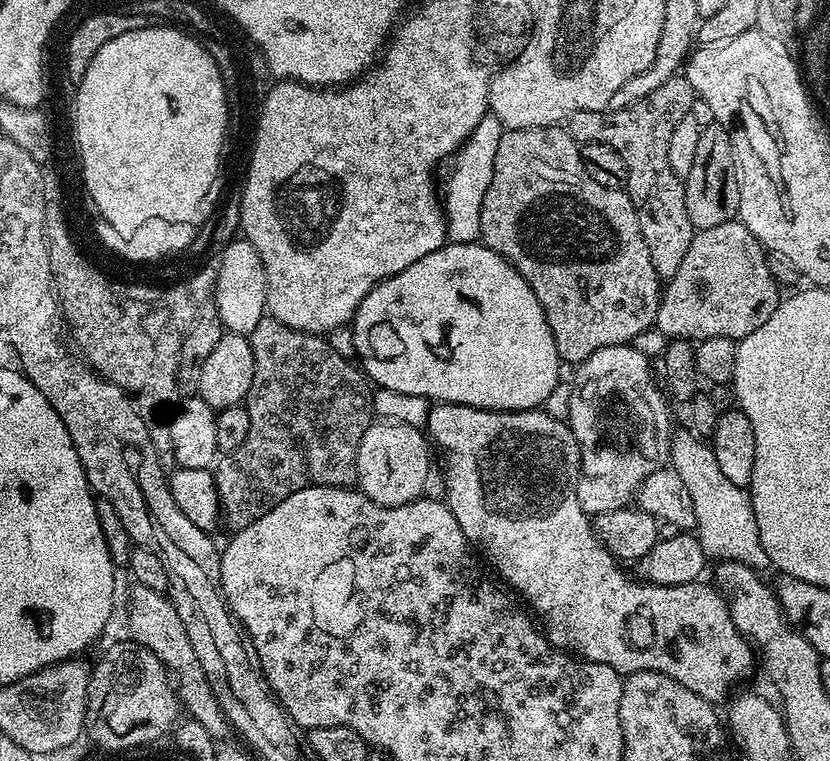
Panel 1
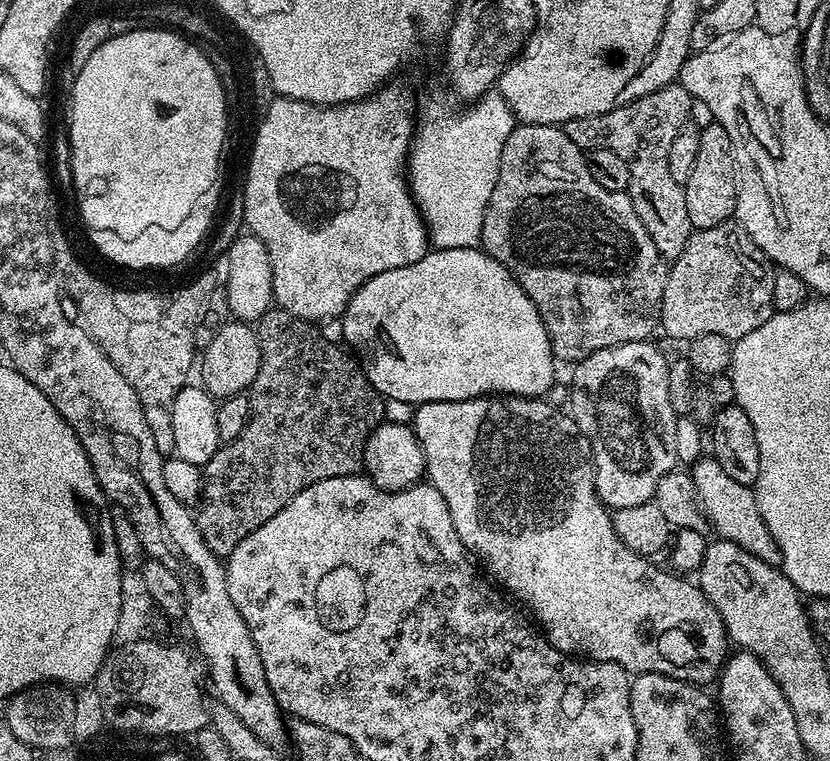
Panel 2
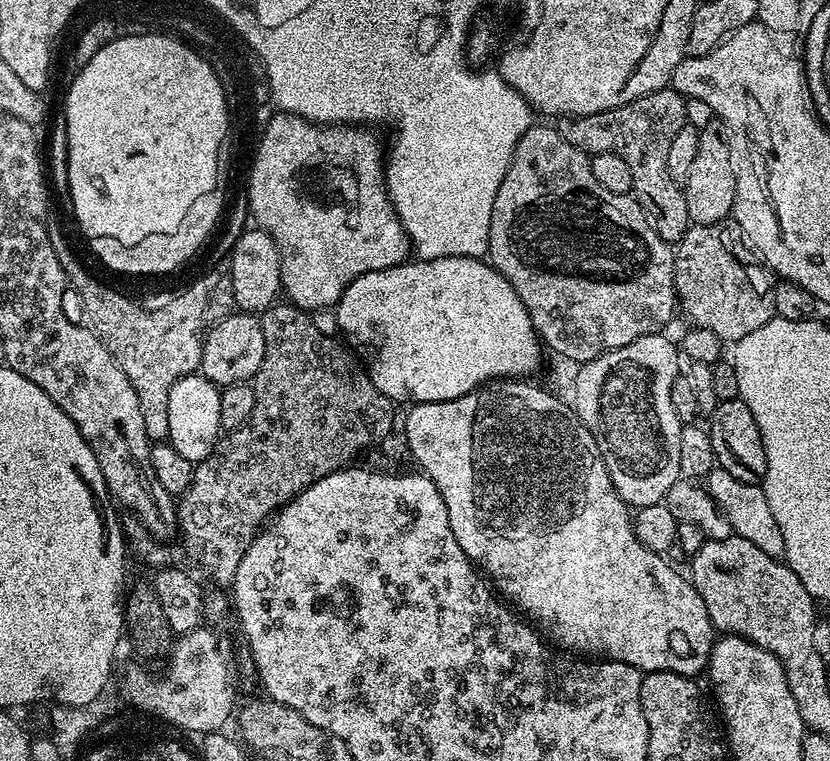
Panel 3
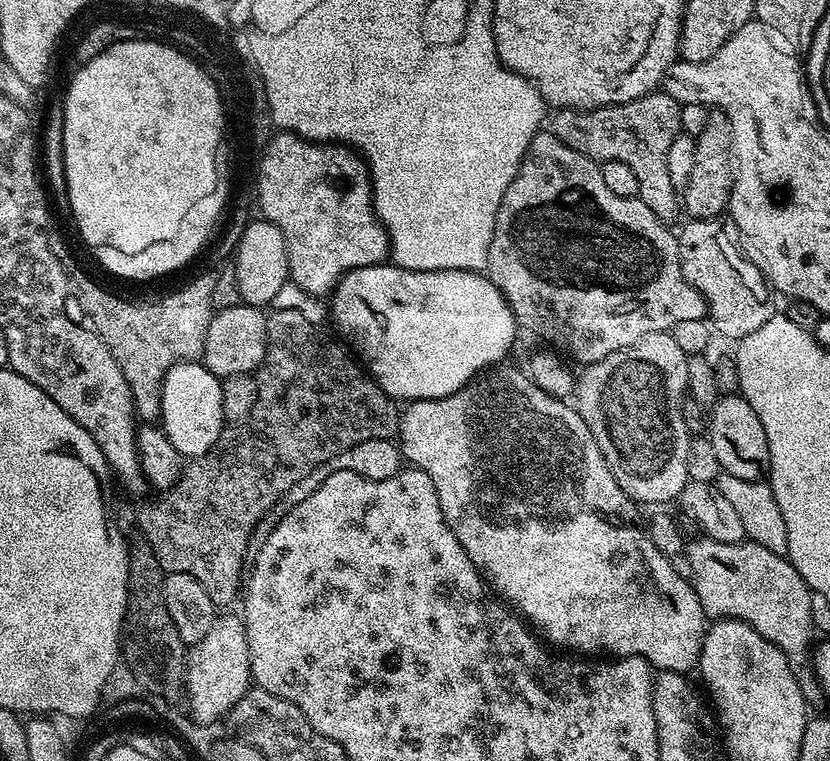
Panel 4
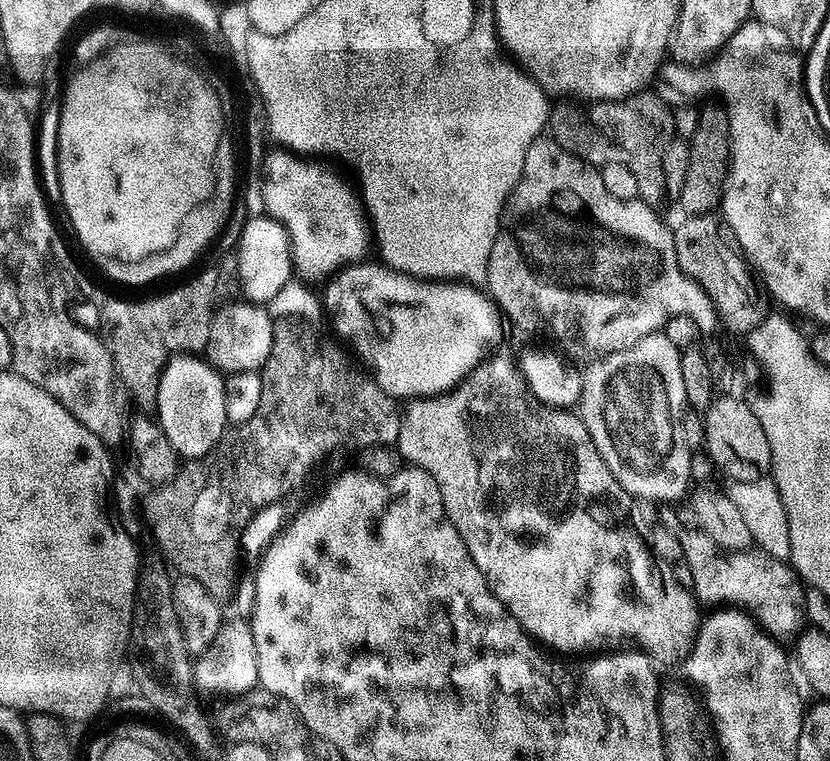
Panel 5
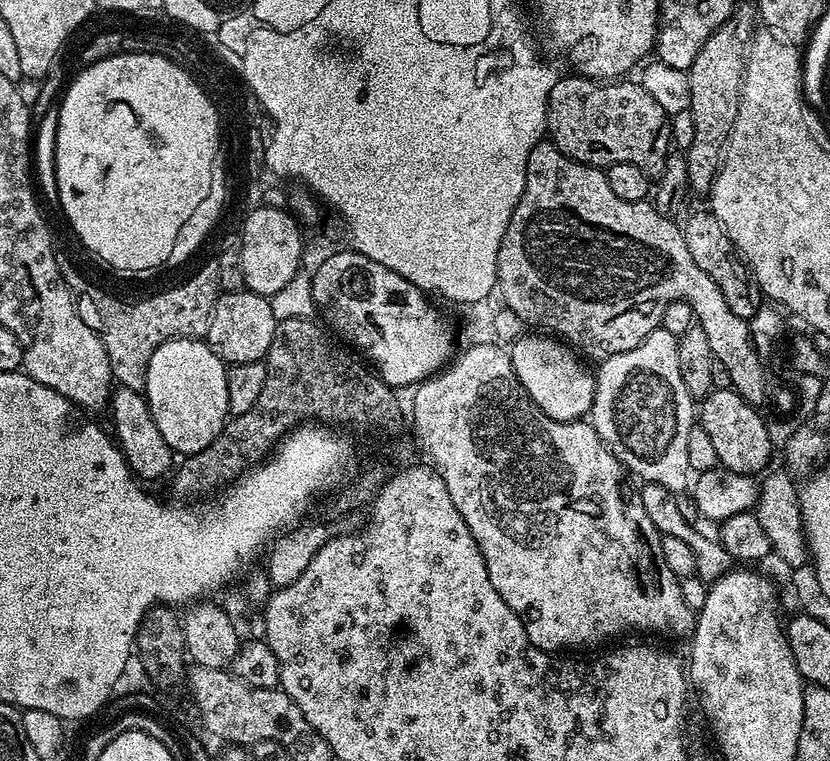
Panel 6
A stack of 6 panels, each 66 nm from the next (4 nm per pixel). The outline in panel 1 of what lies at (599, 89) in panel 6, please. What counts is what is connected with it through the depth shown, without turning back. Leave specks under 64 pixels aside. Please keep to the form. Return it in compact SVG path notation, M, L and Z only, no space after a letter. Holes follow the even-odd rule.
M683 74L671 76L662 86L650 90L642 98L625 108L613 108L610 112L598 110L578 110L566 121L568 133L574 137L577 144L605 144L614 146L618 154L622 154L622 162L626 162L628 183L626 191L632 200L634 210L638 214L638 226L642 230L642 238L646 238L646 246L650 250L650 258L654 262L654 270L661 278L672 277L682 266L682 258L686 258L686 250L690 250L690 242L694 229L690 222L690 214L686 214L686 198L684 197L684 181L679 180L670 170L669 143L674 131L674 126L682 122L692 111L692 103L697 103L698 97L690 82Z

